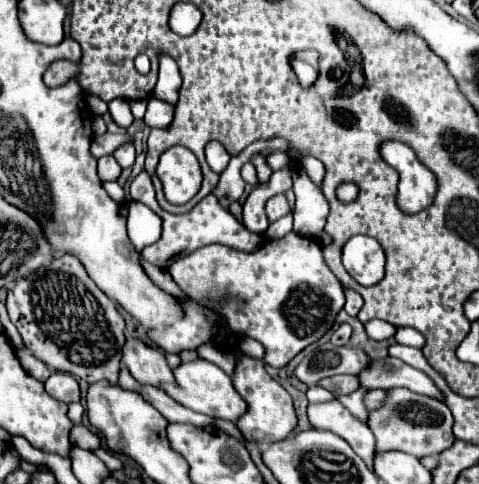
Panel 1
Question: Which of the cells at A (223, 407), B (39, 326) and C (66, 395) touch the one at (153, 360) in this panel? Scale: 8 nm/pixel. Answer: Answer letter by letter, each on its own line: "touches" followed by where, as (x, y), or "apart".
A: touches (173, 378)
B: touches (122, 349)
C: apart

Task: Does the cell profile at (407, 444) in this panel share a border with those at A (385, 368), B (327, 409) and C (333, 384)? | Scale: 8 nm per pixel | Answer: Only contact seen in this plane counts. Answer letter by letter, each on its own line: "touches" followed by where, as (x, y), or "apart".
A: touches (418, 393)
B: touches (373, 435)
C: apart

